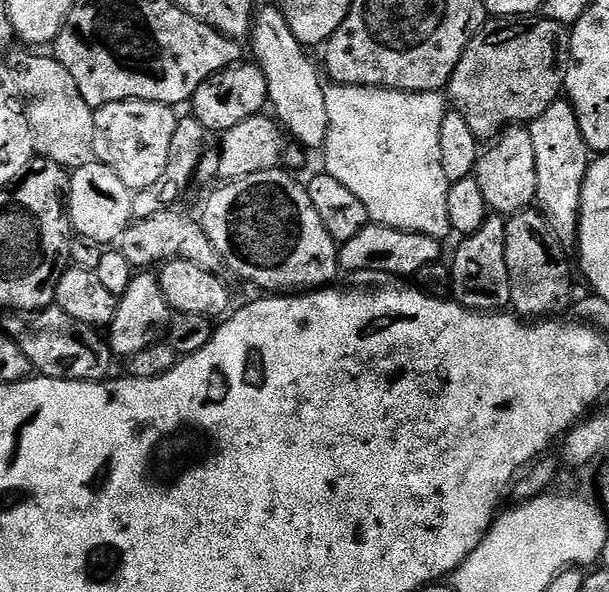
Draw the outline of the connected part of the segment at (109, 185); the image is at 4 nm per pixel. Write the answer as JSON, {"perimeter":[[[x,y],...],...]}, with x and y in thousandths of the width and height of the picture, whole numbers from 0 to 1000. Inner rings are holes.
{"perimeter":[[[158,269],[118,287],[110,351],[118,392],[130,400],[156,404],[169,416],[177,416],[179,407],[190,409],[220,372],[218,326],[202,309],[202,302],[182,289],[182,282]]]}

